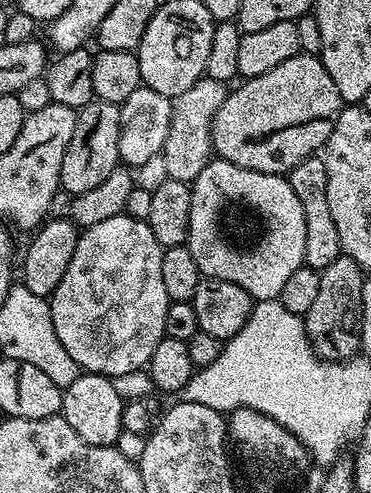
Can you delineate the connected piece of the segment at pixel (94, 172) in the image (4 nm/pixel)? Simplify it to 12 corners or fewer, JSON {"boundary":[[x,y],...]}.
{"boundary":[[120,104],[78,108],[60,188],[97,189],[121,163]]}

